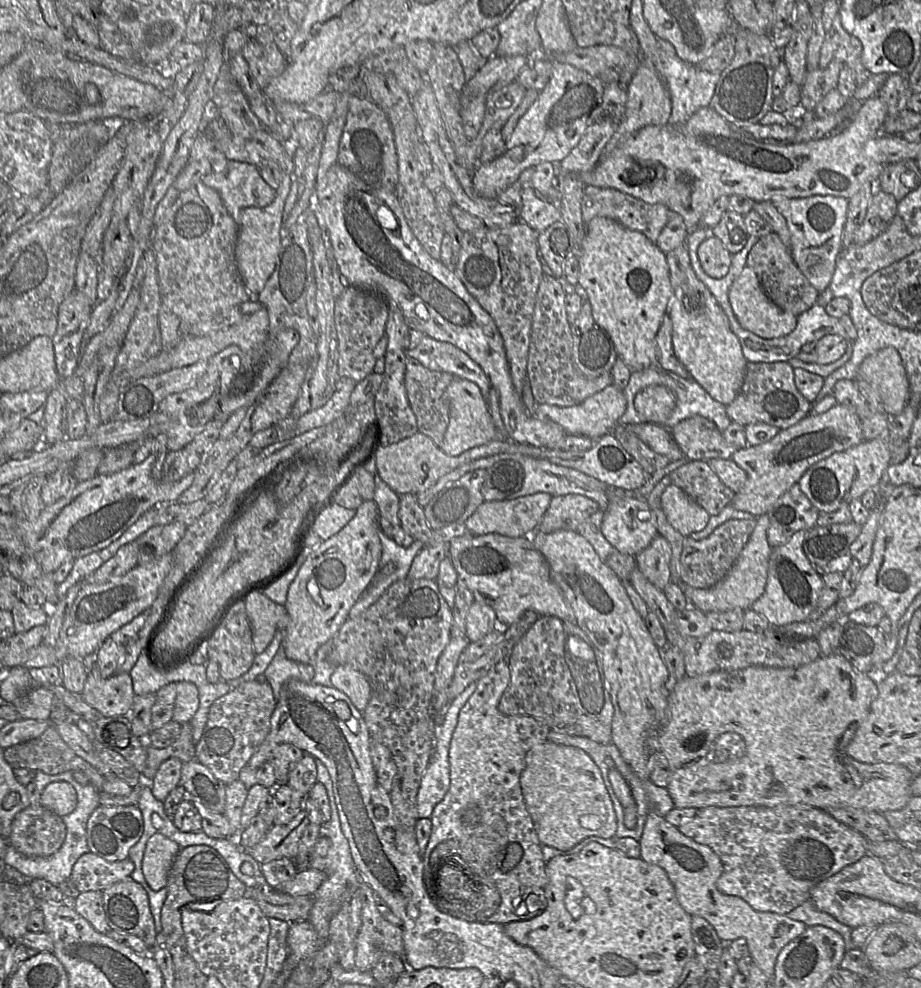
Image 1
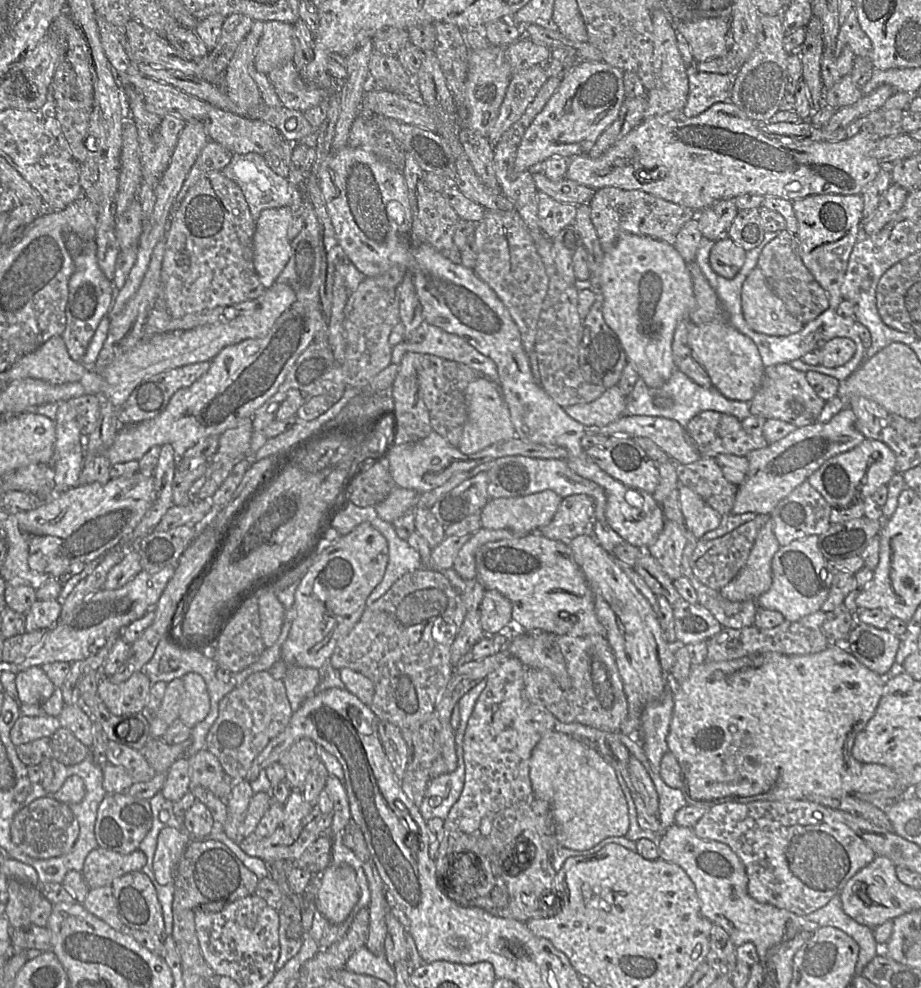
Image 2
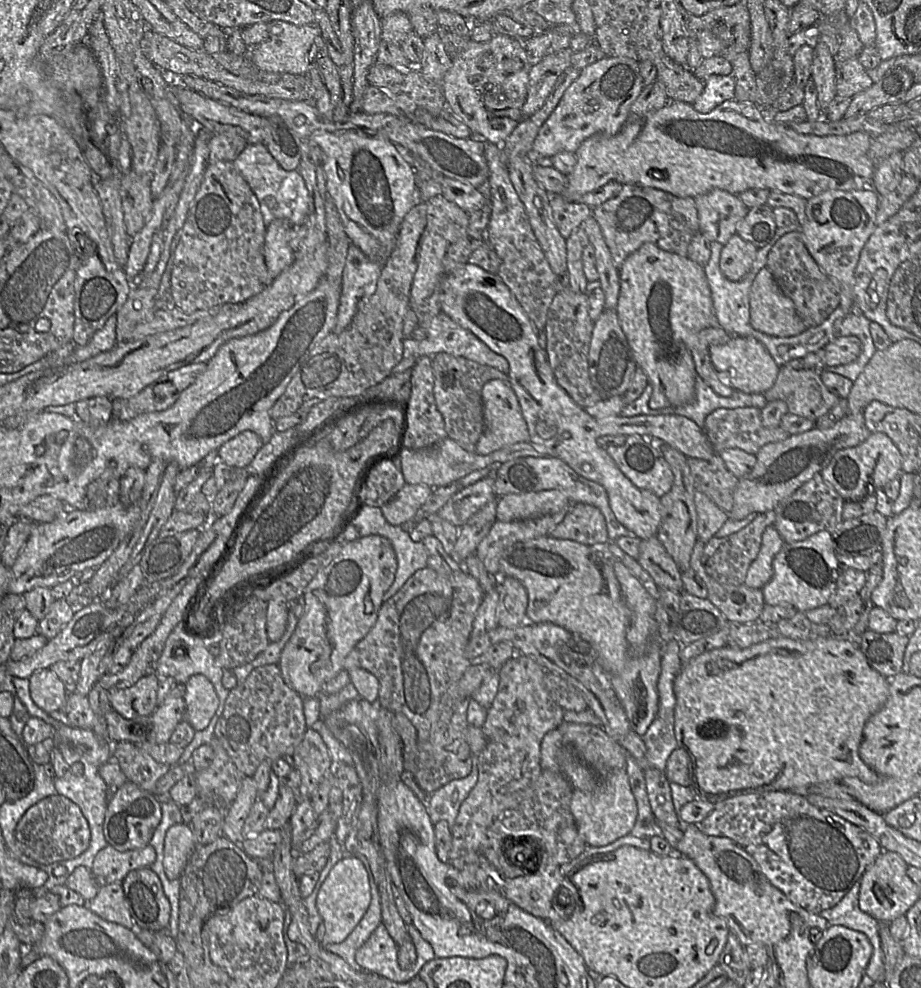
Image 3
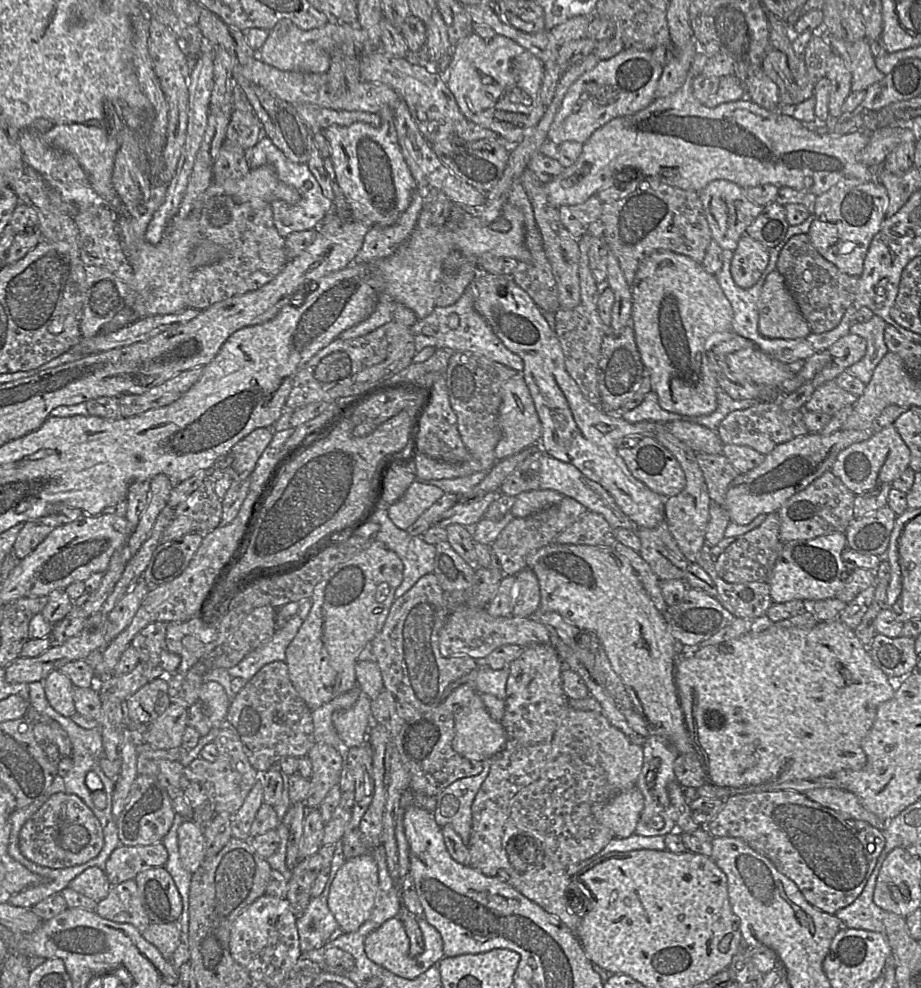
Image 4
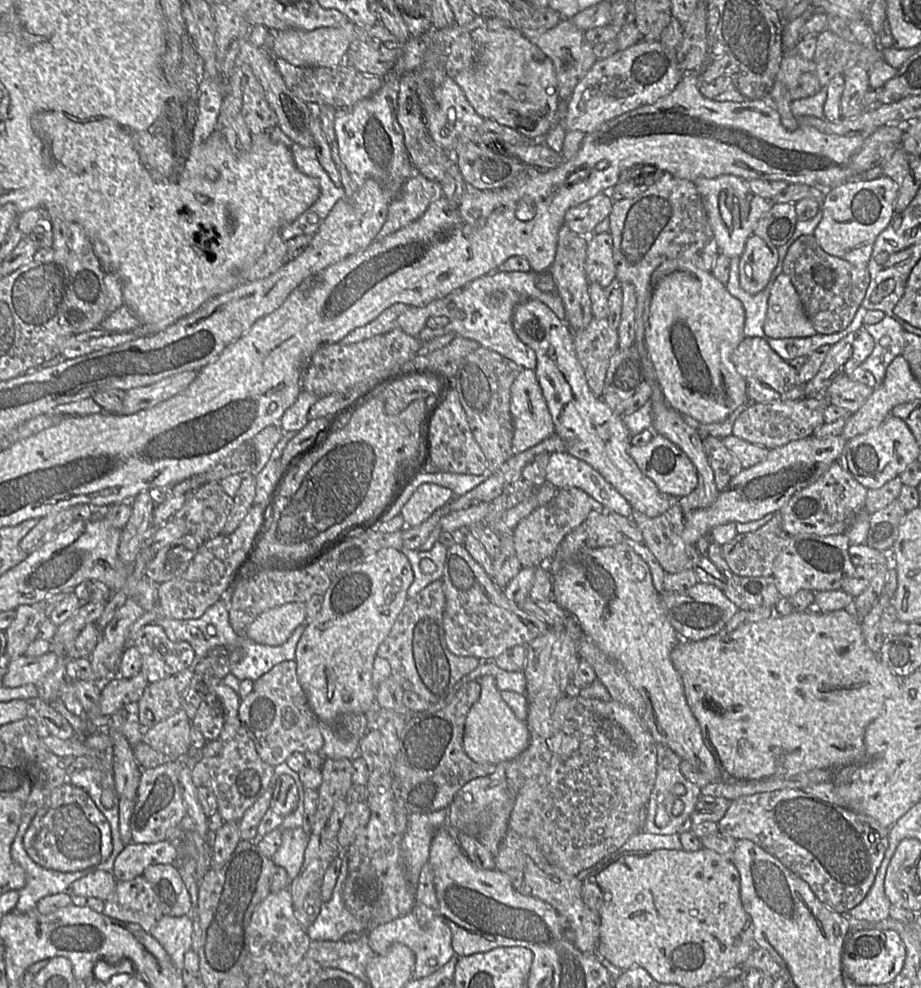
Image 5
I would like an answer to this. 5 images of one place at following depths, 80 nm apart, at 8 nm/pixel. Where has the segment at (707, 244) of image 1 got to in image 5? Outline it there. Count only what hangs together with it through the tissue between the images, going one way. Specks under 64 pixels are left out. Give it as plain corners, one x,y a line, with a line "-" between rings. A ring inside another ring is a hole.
751,235
739,257
739,283
749,294
764,290
778,263
778,248
768,245
763,239

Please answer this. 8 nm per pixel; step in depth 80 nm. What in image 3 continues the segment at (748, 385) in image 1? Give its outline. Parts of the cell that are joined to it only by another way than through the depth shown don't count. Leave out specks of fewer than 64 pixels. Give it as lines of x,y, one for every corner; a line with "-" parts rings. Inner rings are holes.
780,366
774,385
763,393
767,402
784,401
788,413
814,422
827,414
840,400
823,383
820,370
796,370

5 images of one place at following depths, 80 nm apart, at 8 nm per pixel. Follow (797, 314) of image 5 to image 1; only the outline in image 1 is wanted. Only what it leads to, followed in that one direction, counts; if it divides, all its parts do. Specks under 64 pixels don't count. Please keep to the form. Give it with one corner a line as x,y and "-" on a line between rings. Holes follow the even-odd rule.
744,267
729,290
729,302
742,328
764,339
790,334
797,326
797,317
773,303
765,294
756,273

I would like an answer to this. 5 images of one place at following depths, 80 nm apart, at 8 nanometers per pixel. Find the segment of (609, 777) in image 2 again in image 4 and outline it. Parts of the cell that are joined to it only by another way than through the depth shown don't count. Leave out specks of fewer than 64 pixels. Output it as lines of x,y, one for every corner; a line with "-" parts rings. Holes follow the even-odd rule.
632,787
604,803
592,806
592,814
598,823
609,828
616,839
635,834
644,798
637,787

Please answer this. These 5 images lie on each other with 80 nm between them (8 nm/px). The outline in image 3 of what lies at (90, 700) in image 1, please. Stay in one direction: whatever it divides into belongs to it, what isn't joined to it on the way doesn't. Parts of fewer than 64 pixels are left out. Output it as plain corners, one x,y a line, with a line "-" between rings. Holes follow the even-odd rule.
147,673
129,688
108,690
110,704
118,714
129,719
150,717
159,706
158,684
155,673

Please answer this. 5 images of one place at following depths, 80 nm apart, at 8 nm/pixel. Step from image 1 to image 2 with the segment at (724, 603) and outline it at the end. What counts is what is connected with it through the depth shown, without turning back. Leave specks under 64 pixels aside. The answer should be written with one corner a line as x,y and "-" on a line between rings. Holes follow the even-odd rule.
770,519
760,529
745,566
720,594
730,601
756,600
772,583
772,559
780,548

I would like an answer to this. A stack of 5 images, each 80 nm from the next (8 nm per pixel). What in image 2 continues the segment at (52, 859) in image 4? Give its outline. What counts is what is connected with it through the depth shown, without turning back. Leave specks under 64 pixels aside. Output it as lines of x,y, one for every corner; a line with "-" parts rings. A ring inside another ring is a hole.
52,795
38,798
16,813
13,818
11,840
24,854
35,859
48,859
67,854
79,836
79,823
70,805
56,800

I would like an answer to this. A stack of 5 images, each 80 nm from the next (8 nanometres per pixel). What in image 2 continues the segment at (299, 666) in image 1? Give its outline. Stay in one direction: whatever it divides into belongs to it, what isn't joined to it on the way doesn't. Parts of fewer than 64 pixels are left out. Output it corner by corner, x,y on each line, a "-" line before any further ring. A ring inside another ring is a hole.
279,659
269,671
276,679
283,681
287,698
293,710
297,710
305,699
317,692
319,683
317,669
287,667

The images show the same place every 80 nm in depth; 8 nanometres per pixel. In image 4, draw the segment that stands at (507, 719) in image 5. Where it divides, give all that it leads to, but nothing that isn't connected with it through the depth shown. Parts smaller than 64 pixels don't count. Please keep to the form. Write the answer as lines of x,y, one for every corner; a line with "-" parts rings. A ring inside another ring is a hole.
480,694
459,710
455,718
453,748
461,756
475,761
492,758
506,743
506,731
500,721
491,717

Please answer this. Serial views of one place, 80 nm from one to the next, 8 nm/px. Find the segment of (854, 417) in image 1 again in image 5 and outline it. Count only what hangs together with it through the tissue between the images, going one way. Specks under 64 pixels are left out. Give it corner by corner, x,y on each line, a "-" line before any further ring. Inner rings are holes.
813,436
789,442
770,450
767,458
750,468
741,471
723,491
719,492
714,503
685,516
681,538
686,545
693,545
709,535
710,531
728,523
749,523
760,520
768,514
778,513
792,497
816,482
825,471
839,460
847,441
842,436
817,439

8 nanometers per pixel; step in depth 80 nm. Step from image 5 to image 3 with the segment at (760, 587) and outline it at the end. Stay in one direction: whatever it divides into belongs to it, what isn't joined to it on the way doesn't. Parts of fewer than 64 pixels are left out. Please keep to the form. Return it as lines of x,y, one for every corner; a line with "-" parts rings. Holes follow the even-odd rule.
698,539
691,554
690,568
705,583
708,591
707,599
725,615
730,623
744,624
757,621
765,605
762,588
751,588
744,583
724,585
714,580
706,573
701,561
704,546
705,542

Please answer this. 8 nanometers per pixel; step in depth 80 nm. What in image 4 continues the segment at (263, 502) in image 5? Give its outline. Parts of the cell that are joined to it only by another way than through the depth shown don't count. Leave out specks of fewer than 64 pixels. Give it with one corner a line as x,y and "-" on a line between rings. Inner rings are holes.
293,427
274,431
271,442
261,454
254,470
249,475
251,479
250,490
257,493
258,499
267,490
280,464
280,456
285,452
285,443
293,432

